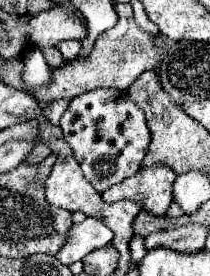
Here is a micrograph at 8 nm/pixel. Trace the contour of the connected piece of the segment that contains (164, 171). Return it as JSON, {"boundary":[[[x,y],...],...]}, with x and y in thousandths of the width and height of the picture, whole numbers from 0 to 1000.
{"boundary":[[[776,591],[671,605],[643,634],[586,649],[567,670],[519,678],[490,699],[490,728],[548,736],[576,721],[624,721],[671,736],[681,757],[729,779],[786,779],[824,721],[833,641],[843,627]]]}

